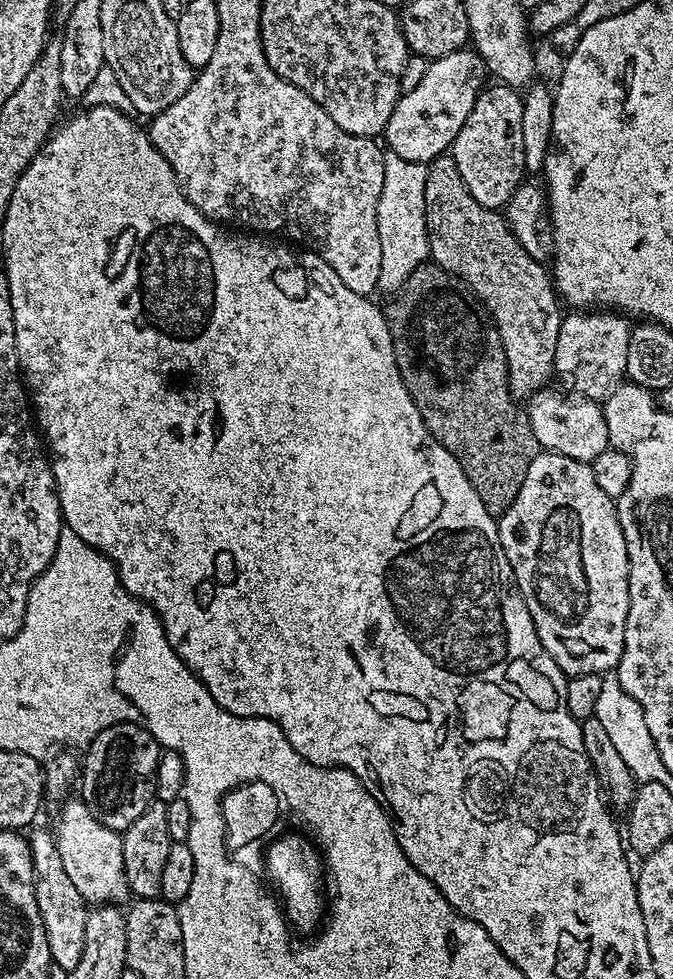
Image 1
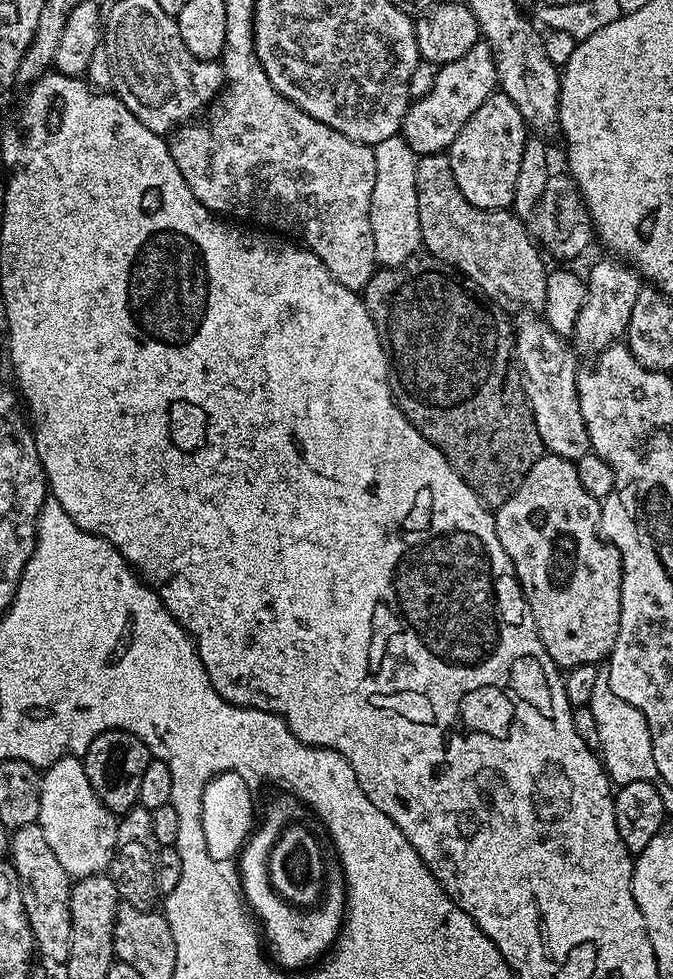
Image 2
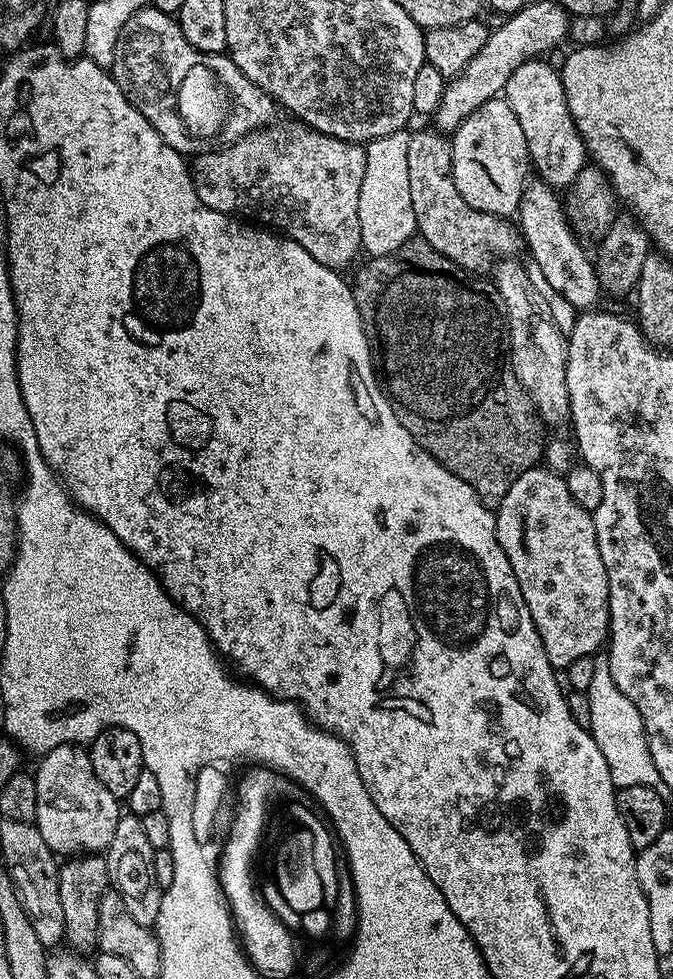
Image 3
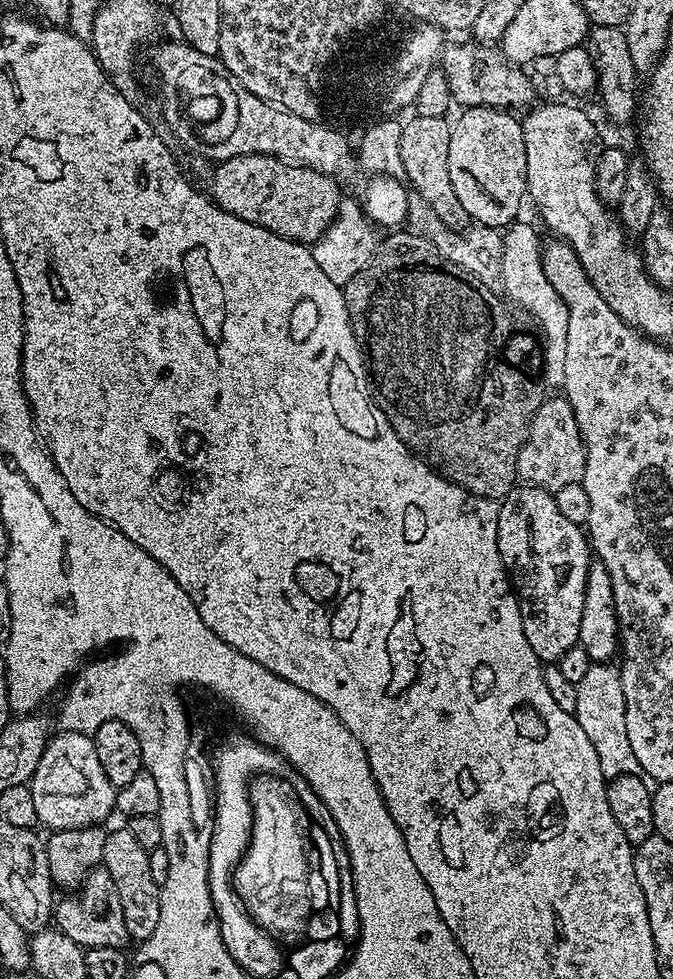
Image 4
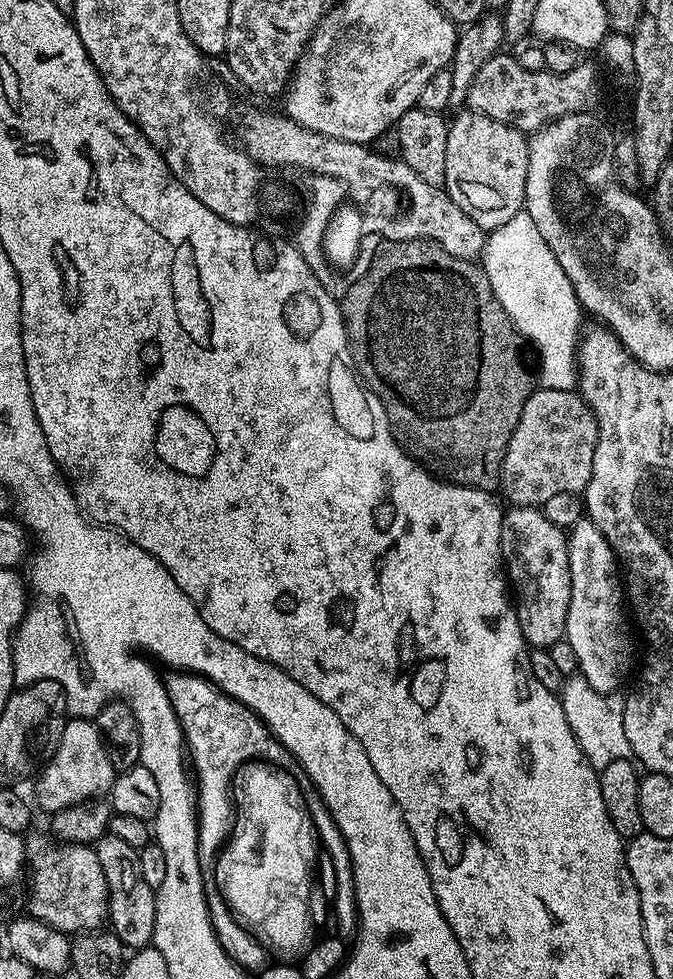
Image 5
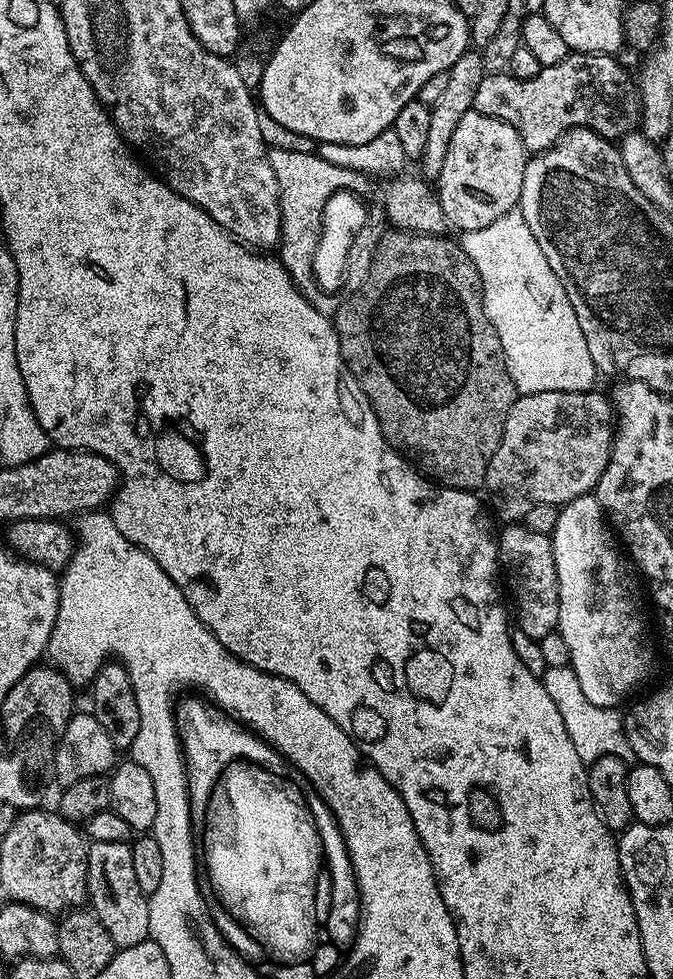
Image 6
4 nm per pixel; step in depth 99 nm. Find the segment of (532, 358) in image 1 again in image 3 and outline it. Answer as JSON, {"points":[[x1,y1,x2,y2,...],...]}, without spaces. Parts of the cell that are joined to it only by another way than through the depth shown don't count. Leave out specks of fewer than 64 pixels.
{"points":[[431,130,432,132,415,132,413,131,410,135,410,146,406,150,406,167,410,173,410,202,414,206,414,218,416,219,416,230,419,239,425,240,430,246,434,246,434,250,438,250,438,254,442,254,446,258,450,258,462,269,473,270,472,268,484,268,491,265,493,262,499,260,504,260,508,257,515,257,517,255,516,251,521,251,522,248,522,237,515,227,512,228,508,225,509,221,507,219,501,218,499,216,491,216,485,212,478,211,477,208,472,208,469,204,464,201,462,194,458,194,458,190,454,186,452,181,452,142,451,139,445,133,439,130]]}

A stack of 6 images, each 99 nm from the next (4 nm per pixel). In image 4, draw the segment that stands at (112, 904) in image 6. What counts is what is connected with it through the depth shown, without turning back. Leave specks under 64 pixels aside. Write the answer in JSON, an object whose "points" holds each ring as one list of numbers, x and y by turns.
{"points":[[120,826,117,832,108,832,104,863,106,870,110,870,110,878,114,878,114,886,118,889,118,899,122,902,122,918,126,918,126,930,133,941,143,942,154,934,154,926,158,926,160,917,160,884,150,874,149,849,134,838,134,834,127,826]]}

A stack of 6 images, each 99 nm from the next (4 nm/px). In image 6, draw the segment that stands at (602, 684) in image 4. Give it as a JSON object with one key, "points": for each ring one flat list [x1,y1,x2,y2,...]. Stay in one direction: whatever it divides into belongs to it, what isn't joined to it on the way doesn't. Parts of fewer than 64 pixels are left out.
{"points":[[569,666,567,668,546,668,542,677,546,694,550,694,554,706,558,706,558,714,562,714,562,723,566,726,566,734,570,734,570,742,574,742,574,750,578,750,578,758,584,764,593,764,603,756,617,756,622,762,631,765,636,760,634,750,624,733,624,718,616,708,594,706,586,694,582,694,582,686,578,686,578,674]]}

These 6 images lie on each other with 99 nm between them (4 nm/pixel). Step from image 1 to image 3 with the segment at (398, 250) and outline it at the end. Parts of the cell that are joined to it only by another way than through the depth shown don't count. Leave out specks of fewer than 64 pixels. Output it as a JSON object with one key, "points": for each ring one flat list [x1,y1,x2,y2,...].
{"points":[[403,131,369,140,364,148,366,174,358,194,358,222,360,242,369,257,390,254,417,235,414,206,410,202,410,173,406,167,409,146,410,135]]}

